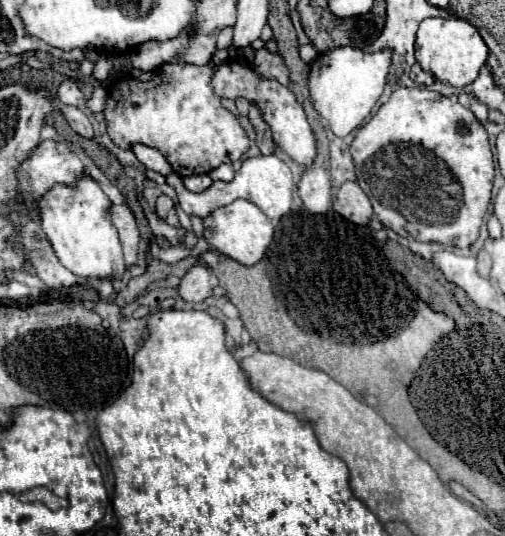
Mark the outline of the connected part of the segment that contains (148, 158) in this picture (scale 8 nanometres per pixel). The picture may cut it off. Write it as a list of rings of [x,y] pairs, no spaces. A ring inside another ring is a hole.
[[[135,145],[135,147],[133,147],[133,153],[137,155],[139,163],[145,165],[145,169],[157,171],[157,173],[161,173],[163,177],[167,177],[167,175],[173,173],[171,165],[167,163],[167,159],[165,159],[157,149],[147,147],[147,145]]]

